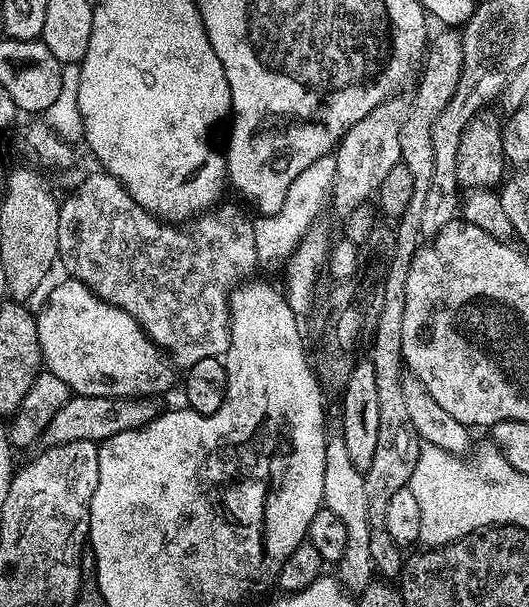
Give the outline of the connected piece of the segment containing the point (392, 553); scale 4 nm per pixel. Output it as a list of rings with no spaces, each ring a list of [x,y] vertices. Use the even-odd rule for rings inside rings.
[[[441,29],[436,35],[437,32],[428,40],[423,66],[416,80],[417,92],[413,95],[413,103],[411,99],[408,104],[403,129],[399,129],[399,153],[401,162],[405,163],[407,170],[411,172],[413,192],[407,209],[403,209],[395,223],[395,245],[391,265],[385,274],[385,296],[379,317],[372,328],[373,348],[367,351],[367,358],[375,365],[375,389],[379,396],[379,438],[375,445],[375,458],[363,474],[367,485],[371,521],[371,561],[374,572],[381,577],[397,577],[401,573],[403,548],[391,541],[391,533],[387,533],[385,510],[392,495],[409,485],[411,473],[415,473],[415,461],[419,461],[419,453],[423,446],[417,436],[415,425],[411,425],[411,417],[403,398],[403,380],[407,374],[403,357],[403,304],[407,302],[407,273],[411,269],[413,255],[423,243],[419,221],[423,217],[423,204],[435,166],[435,144],[431,142],[432,129],[435,121],[439,121],[443,109],[447,109],[451,97],[455,97],[455,89],[459,89],[459,77],[463,74],[461,31]]]

